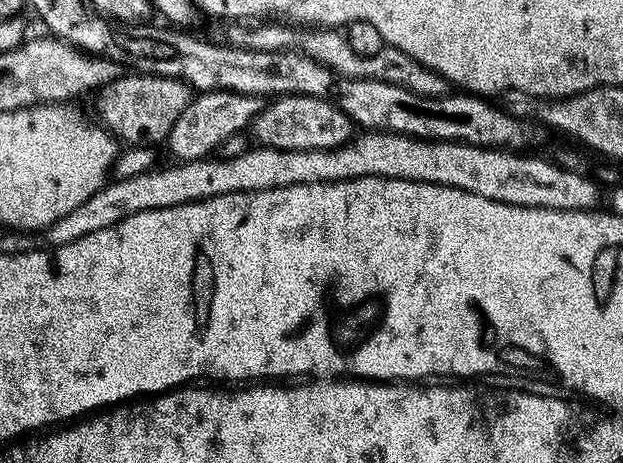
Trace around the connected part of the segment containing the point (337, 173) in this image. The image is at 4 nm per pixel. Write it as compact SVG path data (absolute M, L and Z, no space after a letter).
M363 131L358 135L352 136L350 141L344 145L337 145L332 149L314 149L313 151L285 151L277 147L269 147L268 145L256 144L241 155L233 155L233 159L221 159L214 155L202 157L201 159L193 159L192 161L180 161L178 163L170 163L162 169L156 167L145 171L141 175L133 175L133 179L121 179L120 181L111 179L106 185L101 186L93 195L89 195L89 199L85 199L85 203L81 203L81 207L73 207L73 211L69 211L67 215L61 215L61 219L57 219L47 229L42 230L41 237L44 237L48 246L64 245L65 243L73 243L73 239L81 239L81 235L93 235L93 231L101 231L101 227L113 227L113 223L121 223L121 219L125 219L129 215L137 215L141 211L153 211L154 209L164 209L165 207L177 207L178 205L188 205L191 201L204 201L210 197L220 197L221 195L229 195L230 193L256 193L257 191L269 191L270 189L280 189L281 187L293 187L294 185L308 185L314 181L348 181L354 177L392 177L393 179L405 179L406 181L424 181L425 183L433 183L434 185L444 185L445 187L457 187L461 191L469 191L473 195L481 195L485 199L493 199L497 203L505 203L506 205L516 205L517 207L533 207L534 209L556 209L557 211L581 211L586 213L594 210L595 205L599 201L599 192L601 186L586 172L578 169L563 169L560 165L555 164L554 160L543 157L531 157L535 155L524 155L519 151L508 151L505 149L489 149L486 145L468 145L465 141L437 141L434 139L424 139L421 137L407 137L404 133L388 133L386 131Z

